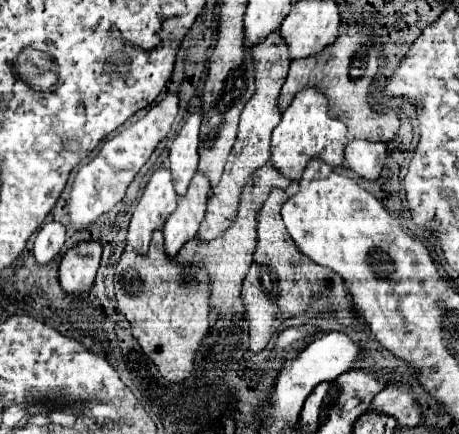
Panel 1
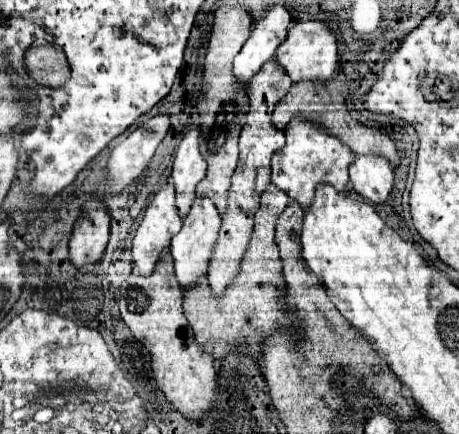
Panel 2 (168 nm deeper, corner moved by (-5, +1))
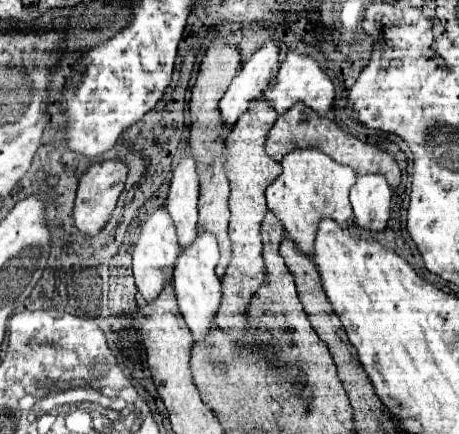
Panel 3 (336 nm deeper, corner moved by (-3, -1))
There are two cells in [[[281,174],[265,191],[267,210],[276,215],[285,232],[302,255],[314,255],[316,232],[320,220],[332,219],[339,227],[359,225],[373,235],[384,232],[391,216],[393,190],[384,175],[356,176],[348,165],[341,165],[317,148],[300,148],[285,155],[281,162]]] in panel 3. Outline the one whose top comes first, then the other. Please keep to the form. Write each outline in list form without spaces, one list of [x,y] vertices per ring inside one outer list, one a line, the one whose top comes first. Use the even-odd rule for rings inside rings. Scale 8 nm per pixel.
[[[300,148],[288,153],[282,159],[281,168],[281,174],[265,191],[267,210],[280,220],[285,238],[292,240],[302,255],[312,258],[320,220],[332,219],[342,228],[353,224],[349,193],[357,181],[356,173],[317,148]]]
[[[367,174],[357,176],[349,193],[353,210],[353,224],[359,225],[373,235],[384,232],[391,216],[393,190],[384,175]]]

